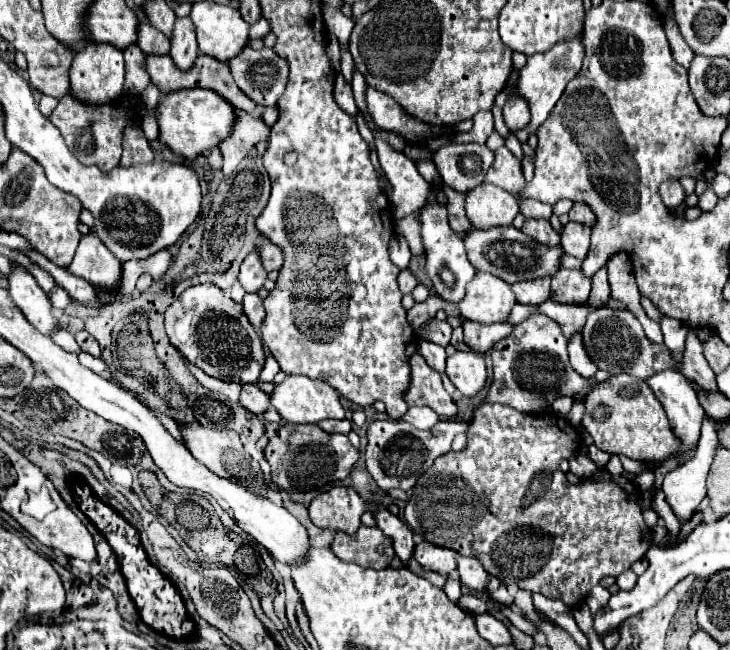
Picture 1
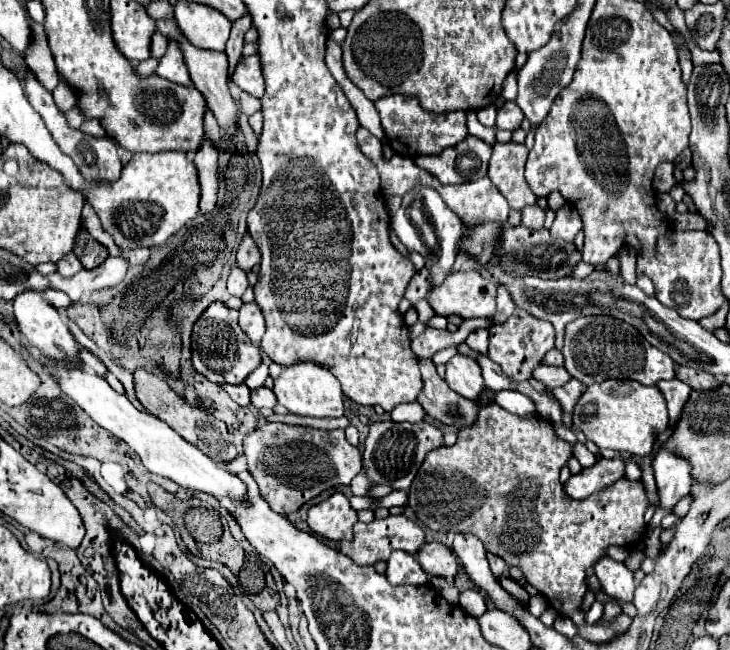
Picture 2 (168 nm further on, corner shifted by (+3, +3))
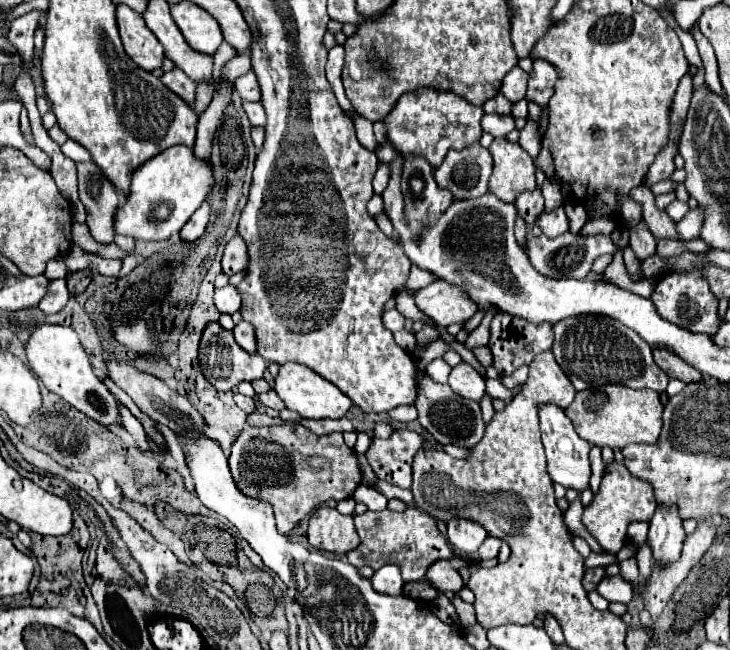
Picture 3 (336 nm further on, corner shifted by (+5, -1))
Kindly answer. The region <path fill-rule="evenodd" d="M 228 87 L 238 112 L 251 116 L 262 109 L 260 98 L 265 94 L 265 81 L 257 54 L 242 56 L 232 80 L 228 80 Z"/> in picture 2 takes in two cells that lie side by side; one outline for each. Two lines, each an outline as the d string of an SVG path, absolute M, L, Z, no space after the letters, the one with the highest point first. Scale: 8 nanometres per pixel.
M257 54L242 56L232 76L233 84L249 93L252 97L261 98L265 94L261 60Z
M228 80L228 87L231 97L234 99L235 106L238 108L238 112L243 112L244 115L251 116L262 109L260 98L252 97L249 93L245 93L245 91L242 91L237 85L233 84L233 80Z

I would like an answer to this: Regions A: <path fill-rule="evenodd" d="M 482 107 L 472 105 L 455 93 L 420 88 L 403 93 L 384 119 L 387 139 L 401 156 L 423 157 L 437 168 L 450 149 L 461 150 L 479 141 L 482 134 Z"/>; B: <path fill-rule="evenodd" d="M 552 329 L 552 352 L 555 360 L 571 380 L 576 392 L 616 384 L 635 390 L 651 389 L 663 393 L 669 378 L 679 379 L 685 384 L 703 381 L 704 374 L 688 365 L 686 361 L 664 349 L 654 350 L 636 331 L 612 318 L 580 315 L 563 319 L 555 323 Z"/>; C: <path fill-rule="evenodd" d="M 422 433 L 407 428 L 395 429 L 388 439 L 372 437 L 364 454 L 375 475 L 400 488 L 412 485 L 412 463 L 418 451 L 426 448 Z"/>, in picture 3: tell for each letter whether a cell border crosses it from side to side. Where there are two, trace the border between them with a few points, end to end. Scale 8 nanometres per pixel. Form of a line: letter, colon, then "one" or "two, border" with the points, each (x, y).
A: one
B: two, border (654, 350), (654, 361), (670, 377)
C: one

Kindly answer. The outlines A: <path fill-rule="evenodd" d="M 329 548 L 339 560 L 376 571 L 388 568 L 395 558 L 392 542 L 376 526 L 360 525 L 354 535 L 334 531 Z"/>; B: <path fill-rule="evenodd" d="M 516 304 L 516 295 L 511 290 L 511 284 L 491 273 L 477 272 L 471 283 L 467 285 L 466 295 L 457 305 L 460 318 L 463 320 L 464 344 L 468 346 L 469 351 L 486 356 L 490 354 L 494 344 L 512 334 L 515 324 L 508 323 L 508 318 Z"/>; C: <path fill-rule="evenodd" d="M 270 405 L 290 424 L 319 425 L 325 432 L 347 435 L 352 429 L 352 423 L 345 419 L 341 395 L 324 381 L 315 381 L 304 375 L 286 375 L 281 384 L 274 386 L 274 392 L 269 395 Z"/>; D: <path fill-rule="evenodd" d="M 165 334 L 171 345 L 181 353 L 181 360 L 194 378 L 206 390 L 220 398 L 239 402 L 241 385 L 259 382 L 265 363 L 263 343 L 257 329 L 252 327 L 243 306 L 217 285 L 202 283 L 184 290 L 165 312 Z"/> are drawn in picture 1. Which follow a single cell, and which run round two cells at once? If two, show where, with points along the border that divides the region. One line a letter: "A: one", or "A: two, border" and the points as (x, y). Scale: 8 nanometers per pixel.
A: one
B: two, border (463, 320), (485, 324), (507, 321)
C: two, border (344, 419), (324, 418), (319, 424)
D: two, border (182, 355), (185, 355), (209, 375), (218, 379), (236, 381), (241, 384)

